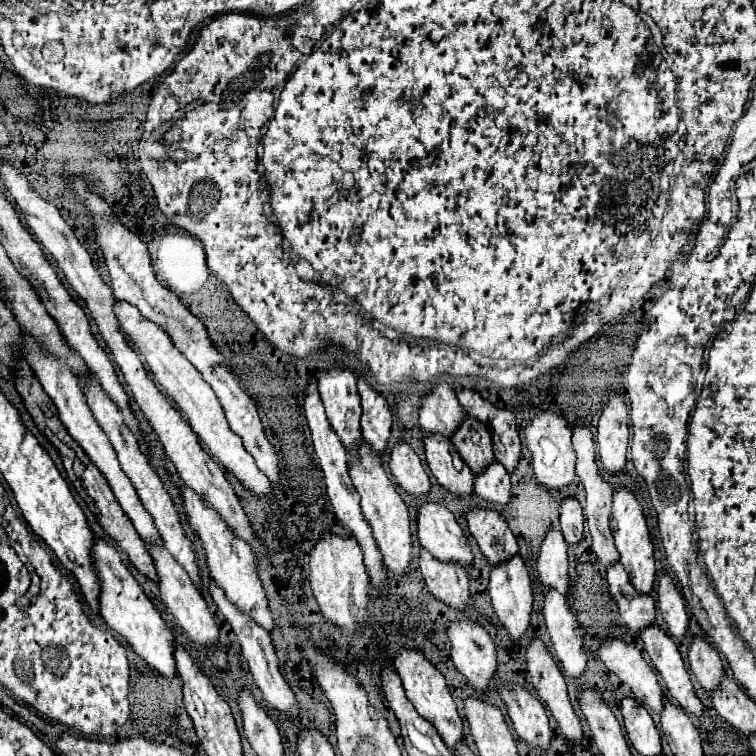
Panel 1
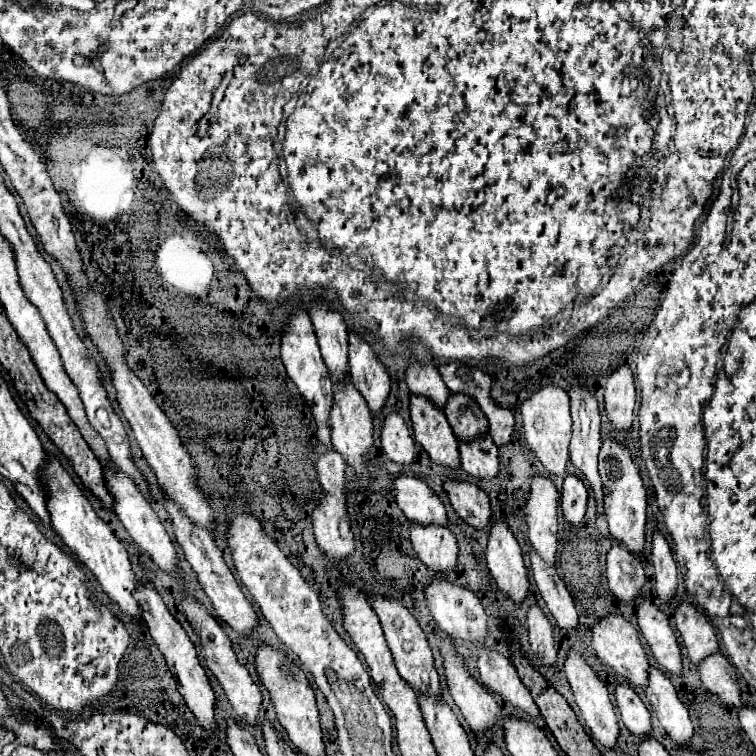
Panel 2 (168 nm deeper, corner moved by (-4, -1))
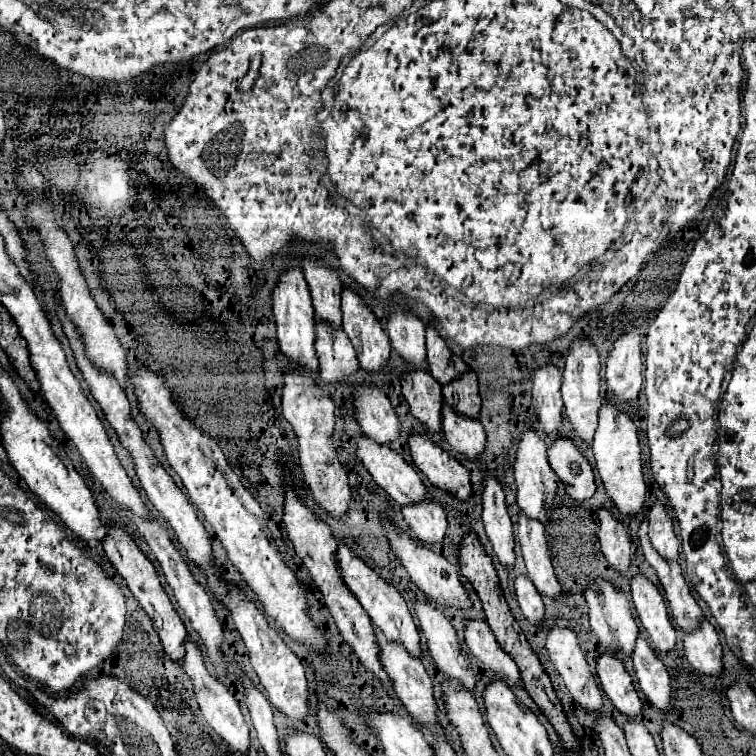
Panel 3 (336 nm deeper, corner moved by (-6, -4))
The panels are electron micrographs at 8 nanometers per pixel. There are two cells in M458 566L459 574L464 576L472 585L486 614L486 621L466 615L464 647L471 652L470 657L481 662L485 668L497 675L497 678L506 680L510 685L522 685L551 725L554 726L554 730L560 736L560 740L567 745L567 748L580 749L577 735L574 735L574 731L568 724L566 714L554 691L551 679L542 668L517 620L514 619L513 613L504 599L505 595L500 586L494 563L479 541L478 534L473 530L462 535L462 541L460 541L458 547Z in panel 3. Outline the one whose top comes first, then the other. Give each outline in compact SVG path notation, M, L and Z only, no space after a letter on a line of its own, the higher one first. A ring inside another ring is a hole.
M473 530L462 535L462 541L460 541L458 547L458 566L459 574L466 578L470 585L472 585L476 595L478 595L482 607L484 608L484 613L486 614L486 621L488 625L490 625L496 637L496 641L498 641L502 649L514 659L514 663L518 666L523 689L532 697L533 701L538 705L538 708L541 709L551 725L554 726L554 730L560 736L560 740L567 745L567 748L580 749L577 735L574 735L574 731L568 724L566 714L554 691L551 679L544 671L544 668L542 668L536 653L534 653L532 647L530 647L531 645L529 645L526 640L527 638L519 627L517 620L514 619L513 613L509 609L507 601L504 599L505 595L500 586L494 563L489 555L487 555L485 547L483 547L482 543L479 541L478 534Z
M466 615L464 647L469 649L472 659L481 662L485 668L497 675L497 678L506 680L510 685L521 685L518 666L498 644L487 621Z

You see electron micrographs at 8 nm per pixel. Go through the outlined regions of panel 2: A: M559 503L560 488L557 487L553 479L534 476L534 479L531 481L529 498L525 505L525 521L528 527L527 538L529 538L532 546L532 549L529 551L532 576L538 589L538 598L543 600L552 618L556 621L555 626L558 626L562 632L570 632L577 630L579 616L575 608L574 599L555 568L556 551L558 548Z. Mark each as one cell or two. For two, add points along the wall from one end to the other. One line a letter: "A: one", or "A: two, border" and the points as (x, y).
A: two, border (533, 548), (546, 563), (554, 567)

